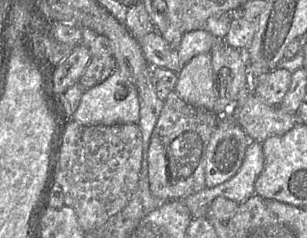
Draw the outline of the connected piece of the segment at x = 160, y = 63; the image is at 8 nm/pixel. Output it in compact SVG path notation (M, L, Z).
M150 32L137 39L151 67L162 67L176 73L182 68L178 50L173 49L159 32Z

